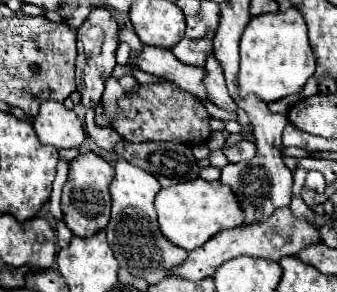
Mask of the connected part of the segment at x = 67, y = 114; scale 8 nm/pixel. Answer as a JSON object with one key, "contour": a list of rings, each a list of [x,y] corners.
{"contour":[[[48,100],[40,106],[34,118],[34,130],[42,144],[60,148],[74,148],[84,142],[84,124],[74,110],[64,108],[64,104]]]}

